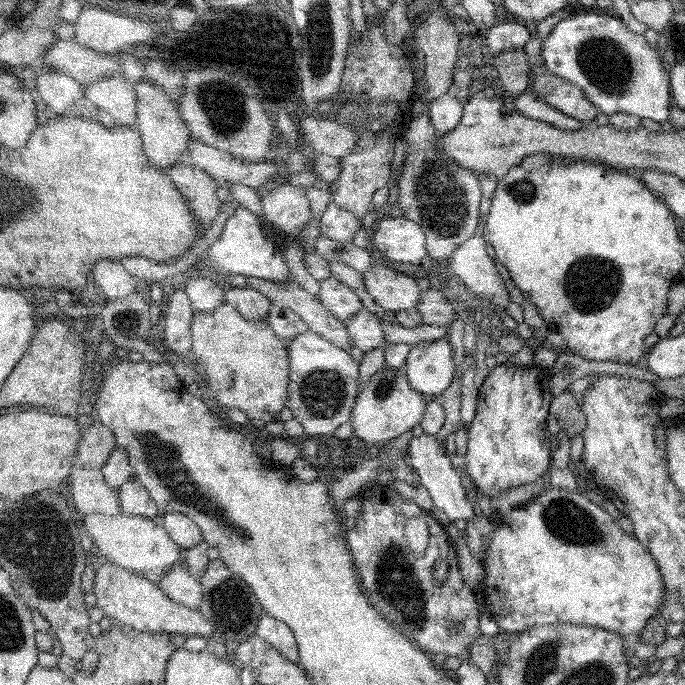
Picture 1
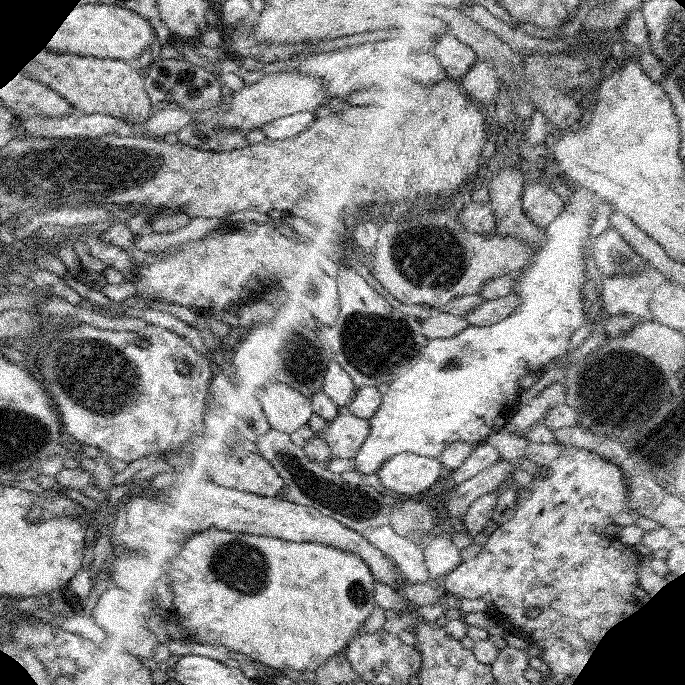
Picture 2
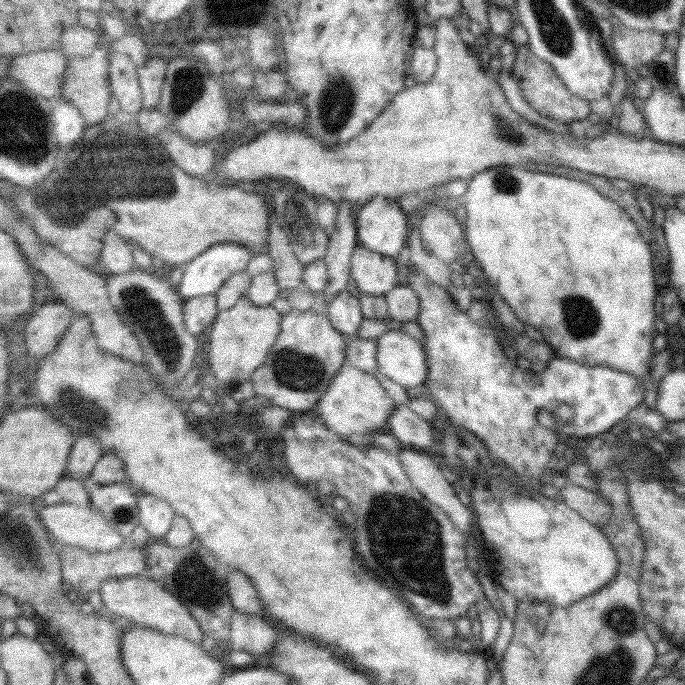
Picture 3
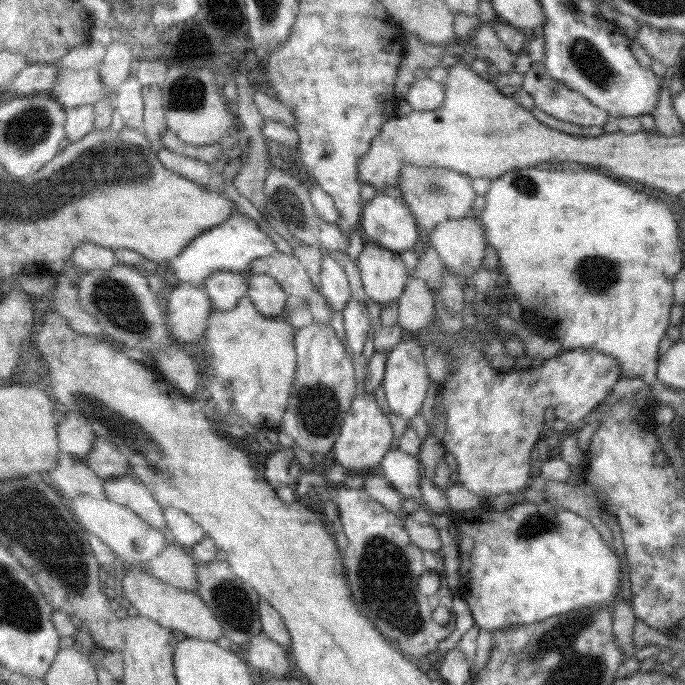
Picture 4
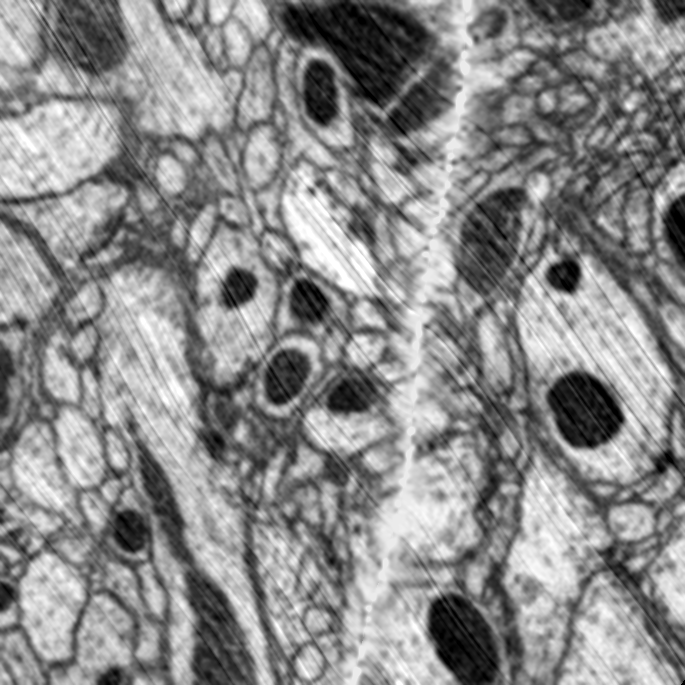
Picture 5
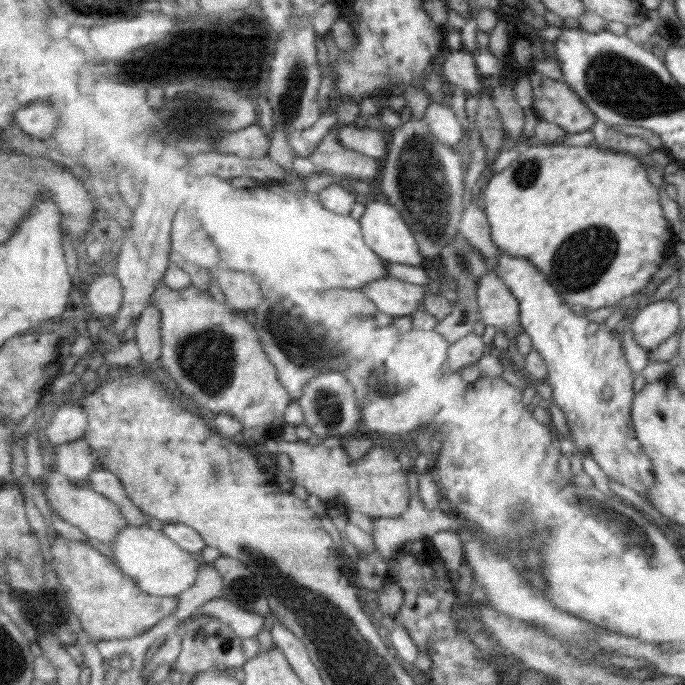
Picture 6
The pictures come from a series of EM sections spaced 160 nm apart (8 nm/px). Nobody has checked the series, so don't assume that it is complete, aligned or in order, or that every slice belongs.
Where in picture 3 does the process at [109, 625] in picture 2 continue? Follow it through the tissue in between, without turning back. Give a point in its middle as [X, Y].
[678, 395]

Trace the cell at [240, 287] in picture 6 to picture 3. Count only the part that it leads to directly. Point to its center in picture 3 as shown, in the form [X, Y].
[264, 291]

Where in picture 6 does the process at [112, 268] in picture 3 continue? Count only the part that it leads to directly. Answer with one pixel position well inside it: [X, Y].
[105, 294]

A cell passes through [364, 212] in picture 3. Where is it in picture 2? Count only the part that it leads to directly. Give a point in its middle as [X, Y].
[403, 474]

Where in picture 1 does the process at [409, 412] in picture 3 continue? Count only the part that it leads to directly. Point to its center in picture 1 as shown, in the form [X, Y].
[435, 469]

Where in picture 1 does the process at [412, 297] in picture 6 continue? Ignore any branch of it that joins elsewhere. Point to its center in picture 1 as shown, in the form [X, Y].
[393, 290]

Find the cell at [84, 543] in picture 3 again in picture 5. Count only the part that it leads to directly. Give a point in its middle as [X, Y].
[84, 460]

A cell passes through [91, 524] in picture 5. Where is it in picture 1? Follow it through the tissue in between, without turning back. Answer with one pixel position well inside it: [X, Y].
[180, 586]

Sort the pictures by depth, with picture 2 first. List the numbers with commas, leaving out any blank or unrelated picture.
2, 6, 5, 1, 4, 3

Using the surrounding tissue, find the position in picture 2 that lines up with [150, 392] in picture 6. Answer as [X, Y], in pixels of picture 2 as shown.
[437, 184]

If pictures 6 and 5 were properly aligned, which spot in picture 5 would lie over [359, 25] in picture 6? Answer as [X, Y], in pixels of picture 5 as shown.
[522, 76]

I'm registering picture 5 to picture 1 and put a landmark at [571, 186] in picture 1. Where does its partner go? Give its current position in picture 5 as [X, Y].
[594, 300]

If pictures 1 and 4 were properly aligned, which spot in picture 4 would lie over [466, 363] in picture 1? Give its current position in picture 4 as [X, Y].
[446, 372]

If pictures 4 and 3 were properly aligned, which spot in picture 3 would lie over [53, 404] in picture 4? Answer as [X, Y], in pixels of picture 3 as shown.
[64, 426]

